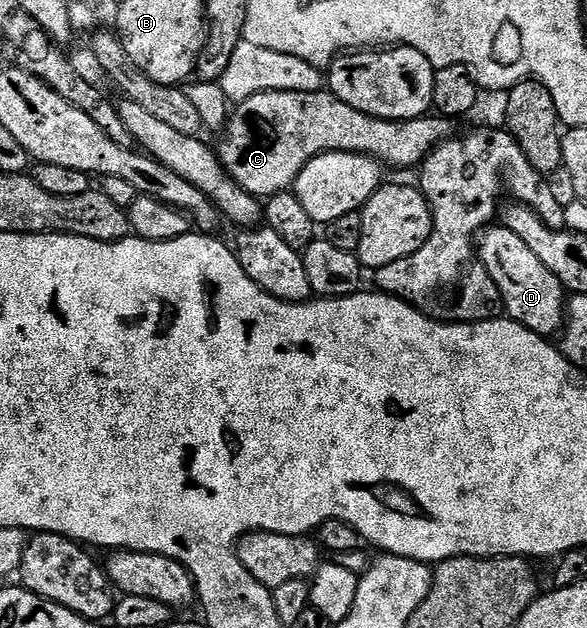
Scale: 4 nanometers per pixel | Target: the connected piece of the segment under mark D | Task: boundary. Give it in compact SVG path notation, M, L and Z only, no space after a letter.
M503 226L489 227L479 237L478 259L494 282L499 303L508 311L505 312L507 319L545 338L555 337L561 331L562 313L566 308L564 283L535 257L534 250L530 250L522 238Z

